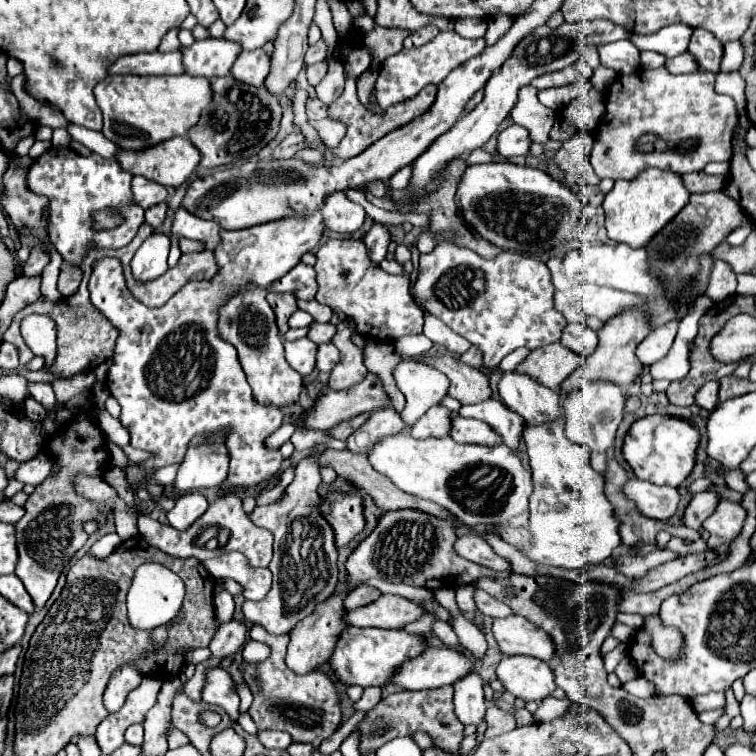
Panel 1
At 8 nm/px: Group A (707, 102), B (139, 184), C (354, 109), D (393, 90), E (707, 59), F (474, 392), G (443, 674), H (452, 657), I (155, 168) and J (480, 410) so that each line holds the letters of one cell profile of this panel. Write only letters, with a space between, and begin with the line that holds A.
A
B
C
D
E
F
G H
I
J

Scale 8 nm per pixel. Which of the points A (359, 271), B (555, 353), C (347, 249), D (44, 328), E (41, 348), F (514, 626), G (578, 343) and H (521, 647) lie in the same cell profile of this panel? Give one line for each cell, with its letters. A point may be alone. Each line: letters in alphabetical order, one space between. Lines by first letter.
A C
B
D E
F H
G

